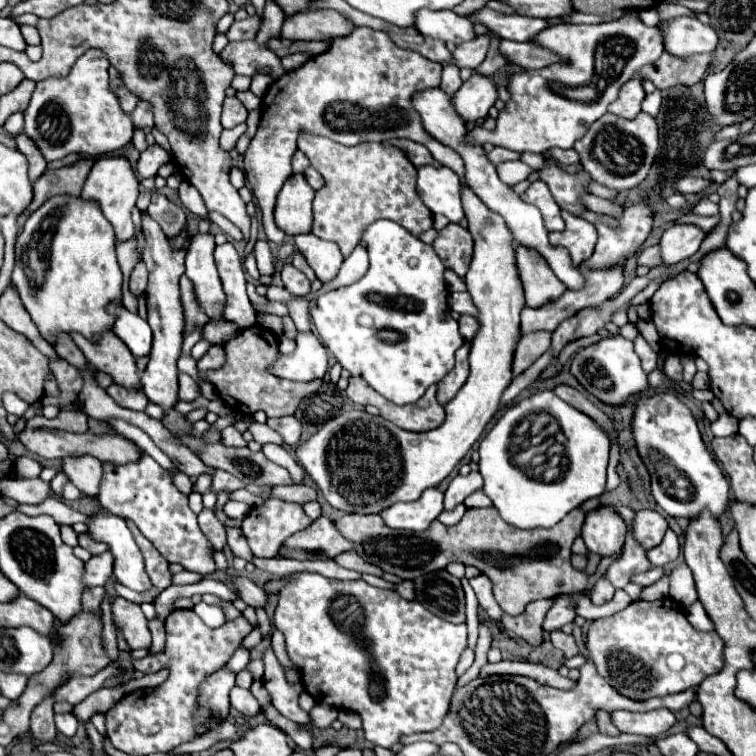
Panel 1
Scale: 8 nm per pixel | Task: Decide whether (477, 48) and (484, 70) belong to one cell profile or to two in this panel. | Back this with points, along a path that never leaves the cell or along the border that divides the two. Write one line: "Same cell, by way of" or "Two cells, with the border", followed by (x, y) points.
Two cells, with the border (474, 70), (485, 60), (492, 44), (493, 35)

